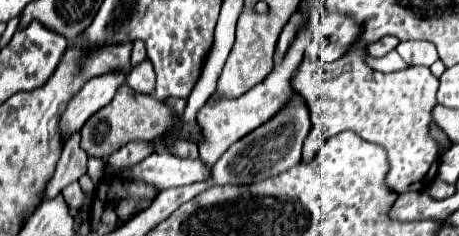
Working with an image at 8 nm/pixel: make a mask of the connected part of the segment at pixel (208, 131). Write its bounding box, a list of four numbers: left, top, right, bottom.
[197,27,313,167]

